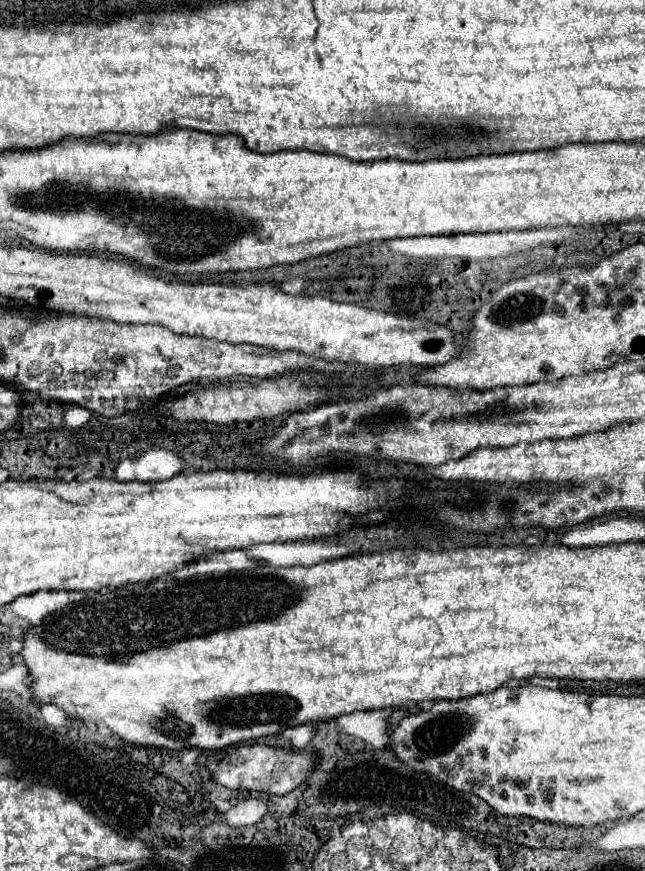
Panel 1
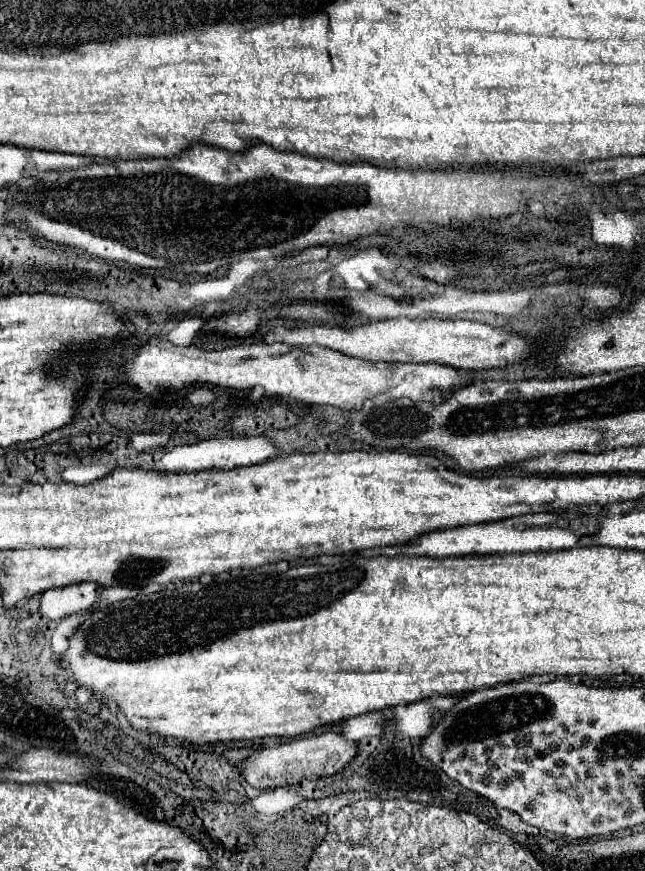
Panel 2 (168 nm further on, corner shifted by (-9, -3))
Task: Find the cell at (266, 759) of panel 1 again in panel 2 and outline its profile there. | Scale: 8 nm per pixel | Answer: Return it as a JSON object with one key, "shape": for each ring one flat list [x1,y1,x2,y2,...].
{"shape":[[324,732,300,740,290,740,278,746,262,748,254,752,244,764,240,764,246,782,254,788,278,788,278,786,298,786,304,778,322,778,340,772,358,754,356,742,344,738,338,732]]}

